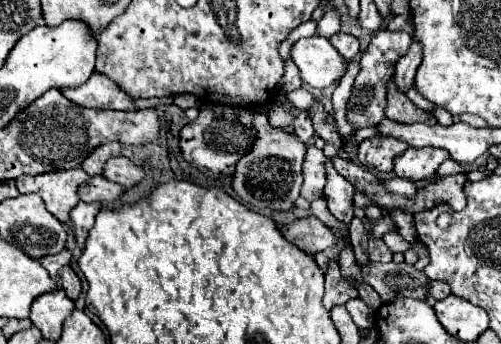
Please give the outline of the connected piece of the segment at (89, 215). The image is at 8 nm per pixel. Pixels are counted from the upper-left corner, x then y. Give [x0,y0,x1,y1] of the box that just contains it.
[70,203,104,249]

